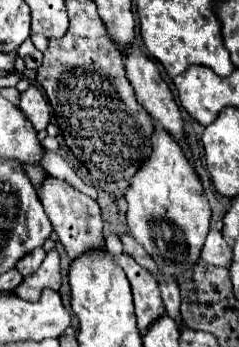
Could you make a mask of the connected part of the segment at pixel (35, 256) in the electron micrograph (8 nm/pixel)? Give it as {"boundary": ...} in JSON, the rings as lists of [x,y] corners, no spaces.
{"boundary":[[[34,248],[32,252],[28,252],[26,256],[22,256],[22,258],[18,260],[16,270],[18,270],[22,276],[30,276],[30,274],[34,274],[34,272],[38,270],[38,266],[40,266],[42,260],[44,260],[44,256],[46,256],[44,248]]]}

